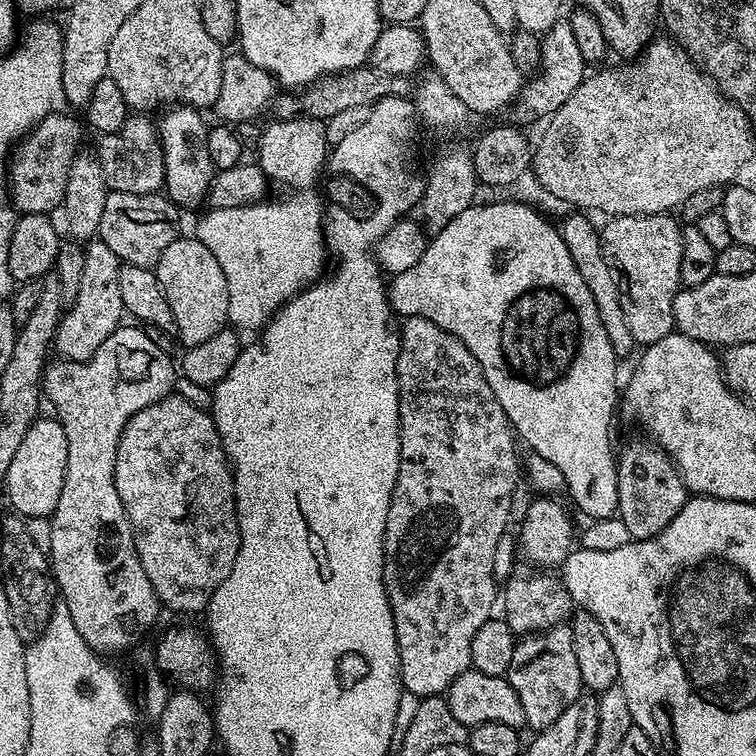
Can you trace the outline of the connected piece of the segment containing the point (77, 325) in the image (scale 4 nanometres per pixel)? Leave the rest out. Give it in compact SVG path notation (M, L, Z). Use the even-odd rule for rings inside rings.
M99 238L87 241L78 298L67 305L64 315L60 317L54 341L55 351L60 351L59 355L65 361L88 360L98 350L98 346L102 346L102 342L106 342L106 338L110 338L110 334L121 327L123 320L120 319L125 319L126 316L118 283L121 267L120 259L114 254L114 250L110 250L110 246L106 246L106 242Z

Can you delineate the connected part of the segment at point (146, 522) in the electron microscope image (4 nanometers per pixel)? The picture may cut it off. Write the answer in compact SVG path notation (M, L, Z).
M169 394L158 402L138 410L126 422L122 430L122 438L118 442L116 461L114 462L114 486L118 490L118 498L124 507L124 513L128 519L128 525L134 538L134 546L138 558L142 562L142 570L146 570L146 578L150 578L150 586L154 586L154 594L160 600L165 609L172 612L200 612L203 613L208 607L214 590L218 590L220 583L230 574L234 566L234 558L238 558L238 546L240 545L240 531L238 530L238 518L236 517L236 495L234 494L234 478L232 477L232 466L228 462L228 456L220 445L220 435L216 429L216 423L212 421L211 415L204 412L196 404L191 404L184 396Z

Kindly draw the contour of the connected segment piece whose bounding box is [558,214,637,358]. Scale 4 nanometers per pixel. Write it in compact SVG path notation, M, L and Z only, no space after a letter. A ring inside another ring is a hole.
M572 214L564 221L559 221L560 237L566 242L566 250L570 250L570 258L574 266L578 266L578 274L582 274L582 282L586 282L586 290L590 290L590 298L598 306L598 318L602 318L602 327L606 330L606 338L610 338L610 346L617 358L624 358L637 347L634 334L630 334L630 326L626 326L626 314L622 314L620 291L616 285L616 276L610 270L606 258L602 254L600 228L587 220L587 215Z

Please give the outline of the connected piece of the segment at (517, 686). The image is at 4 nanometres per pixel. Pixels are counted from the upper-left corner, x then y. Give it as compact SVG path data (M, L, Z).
M555 624L553 628L547 628L545 632L534 632L523 637L516 645L514 658L510 658L506 679L510 682L510 686L514 686L514 694L522 698L524 722L529 729L532 727L533 733L541 732L544 728L553 725L558 716L582 695L578 661L574 658L571 627L568 624Z

